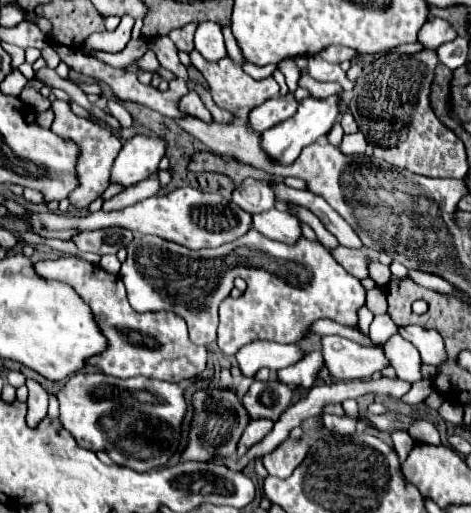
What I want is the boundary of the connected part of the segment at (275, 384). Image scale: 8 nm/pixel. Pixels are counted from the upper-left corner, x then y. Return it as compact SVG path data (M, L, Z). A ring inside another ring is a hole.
M269 378L265 382L255 380L249 392L243 396L243 404L251 418L269 418L279 420L283 410L293 400L293 388L277 378Z

